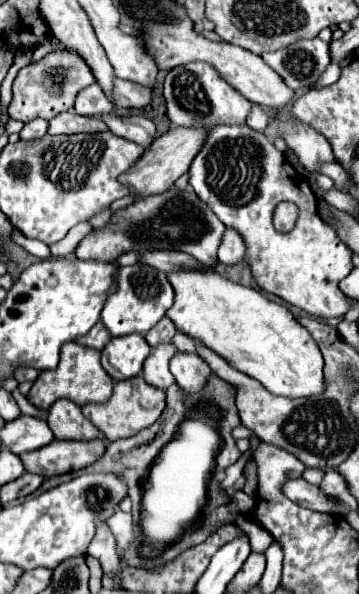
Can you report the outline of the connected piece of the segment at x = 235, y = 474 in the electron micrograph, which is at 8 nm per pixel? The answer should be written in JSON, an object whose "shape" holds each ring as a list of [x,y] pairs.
{"shape":[[[248,449],[246,452],[244,452],[239,460],[229,466],[226,470],[226,477],[225,479],[220,483],[220,489],[222,492],[226,492],[228,489],[234,487],[236,483],[240,482],[240,479],[243,478],[243,470],[244,467],[249,459],[249,457],[252,455],[251,449]]]}

